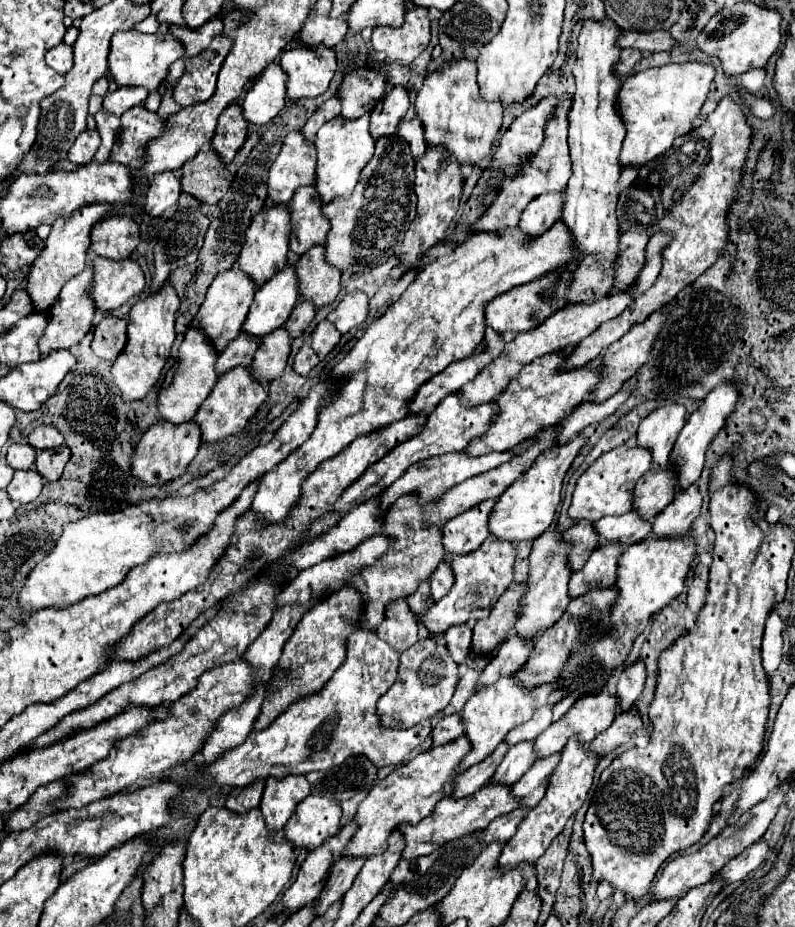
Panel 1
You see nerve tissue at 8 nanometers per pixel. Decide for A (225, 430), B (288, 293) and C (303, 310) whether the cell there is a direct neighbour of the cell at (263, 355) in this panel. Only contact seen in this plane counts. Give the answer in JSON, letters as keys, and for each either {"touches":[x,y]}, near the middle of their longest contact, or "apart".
{"A":{"touches":[255,379]},"B":{"touches":[270,332]},"C":{"touches":[287,332]}}

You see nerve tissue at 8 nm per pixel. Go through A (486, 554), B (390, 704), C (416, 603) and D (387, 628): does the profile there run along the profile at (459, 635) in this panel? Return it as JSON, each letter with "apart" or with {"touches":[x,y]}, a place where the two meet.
{"A":{"touches":[454,625]},"B":{"touches":[450,654]},"C":"apart","D":"apart"}

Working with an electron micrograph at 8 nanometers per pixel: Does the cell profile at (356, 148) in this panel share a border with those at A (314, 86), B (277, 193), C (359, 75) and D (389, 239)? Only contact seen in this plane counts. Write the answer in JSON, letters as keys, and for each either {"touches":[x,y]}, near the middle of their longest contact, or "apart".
{"A":"apart","B":{"touches":[315,163]},"C":{"touches":[352,119]},"D":{"touches":[357,181]}}

